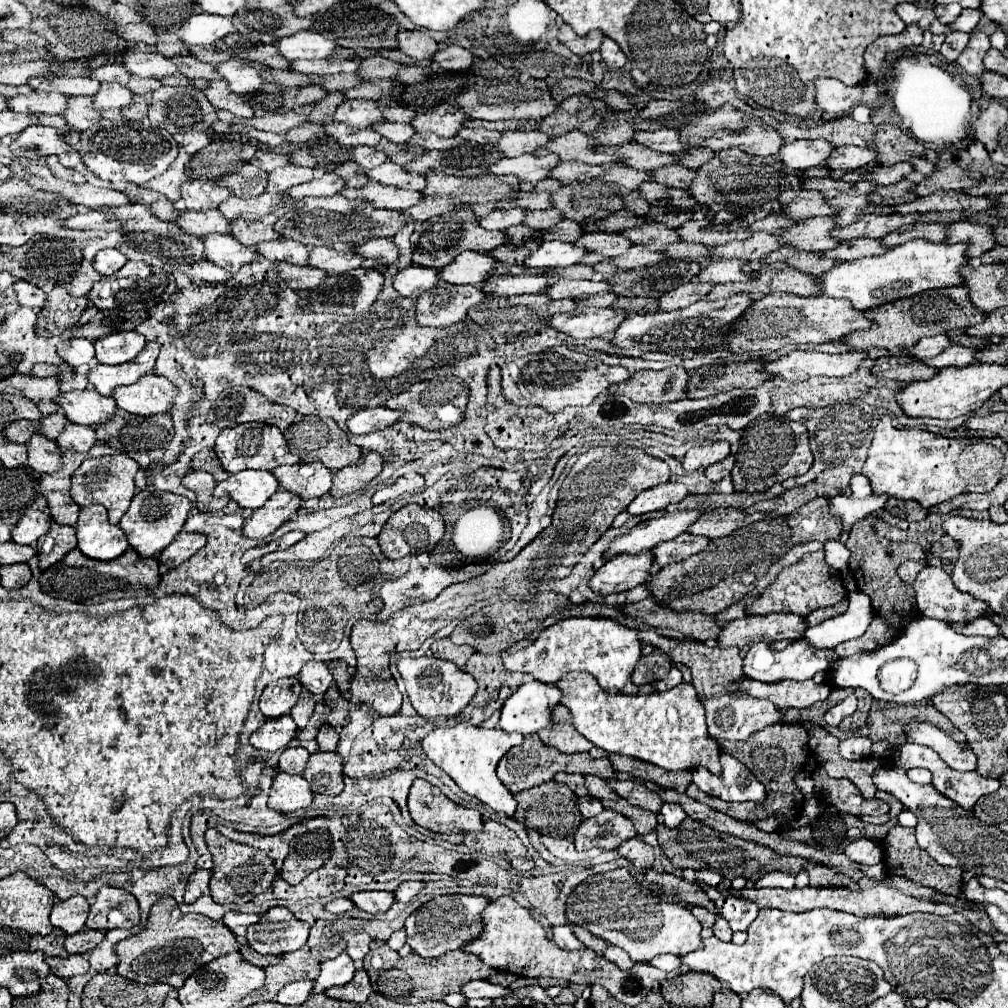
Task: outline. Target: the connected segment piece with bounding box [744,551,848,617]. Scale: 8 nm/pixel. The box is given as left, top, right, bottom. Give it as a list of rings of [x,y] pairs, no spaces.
[[[824,551],[806,553],[798,563],[786,567],[778,573],[778,577],[762,591],[762,595],[750,603],[744,605],[744,611],[748,615],[766,615],[766,613],[796,613],[800,617],[806,617],[808,613],[830,607],[842,601],[848,595],[842,587],[842,575],[834,567],[830,567],[824,561]]]

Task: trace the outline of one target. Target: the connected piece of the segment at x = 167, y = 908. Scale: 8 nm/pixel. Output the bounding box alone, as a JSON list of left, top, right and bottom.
[116,897,238,989]

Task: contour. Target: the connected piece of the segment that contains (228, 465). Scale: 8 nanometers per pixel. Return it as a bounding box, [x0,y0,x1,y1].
[214,423,302,473]

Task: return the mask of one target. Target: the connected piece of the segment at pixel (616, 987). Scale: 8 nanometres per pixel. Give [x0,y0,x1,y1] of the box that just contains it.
[460,897,680,1005]

